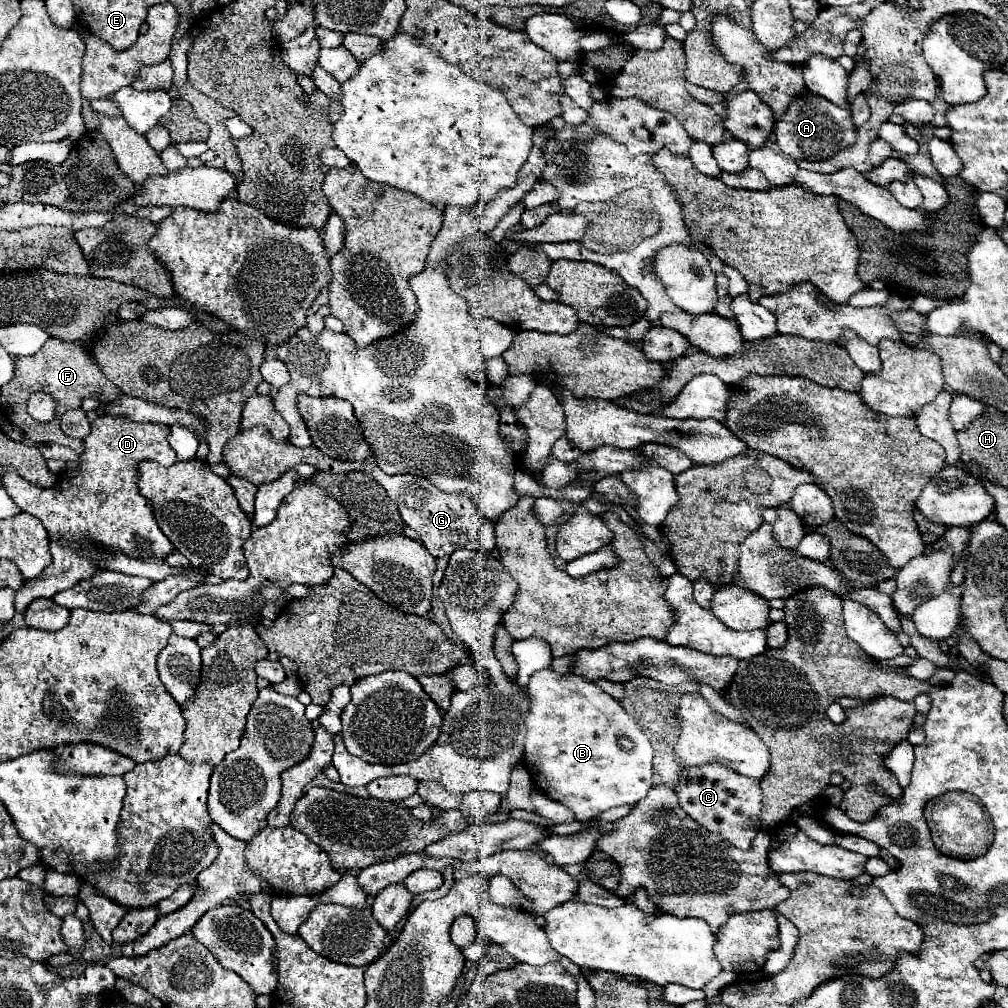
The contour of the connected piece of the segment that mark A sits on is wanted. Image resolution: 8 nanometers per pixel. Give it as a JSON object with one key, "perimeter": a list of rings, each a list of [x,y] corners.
{"perimeter":[[[812,92],[792,98],[792,106],[788,106],[784,118],[776,122],[774,134],[778,148],[794,160],[826,160],[856,142],[856,126],[850,118],[850,112]]]}

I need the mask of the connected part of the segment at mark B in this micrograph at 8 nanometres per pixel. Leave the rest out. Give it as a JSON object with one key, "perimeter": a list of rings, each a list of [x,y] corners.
{"perimeter":[[[546,668],[546,670],[534,672],[530,676],[530,682],[528,682],[528,700],[530,700],[530,712],[528,712],[528,718],[526,718],[528,734],[526,734],[526,744],[524,744],[526,746],[526,750],[524,750],[526,770],[530,772],[534,784],[542,792],[546,792],[550,798],[554,798],[556,802],[560,802],[566,808],[570,808],[576,814],[576,820],[592,820],[594,816],[598,816],[600,812],[604,812],[608,808],[622,806],[622,804],[636,804],[636,802],[640,802],[648,794],[648,790],[652,788],[652,756],[654,756],[652,754],[652,744],[644,736],[644,732],[640,730],[640,726],[636,726],[636,720],[620,706],[620,702],[616,698],[612,698],[610,694],[606,694],[604,690],[600,690],[600,686],[596,686],[594,682],[578,678],[576,674],[558,674],[556,670]]]}

